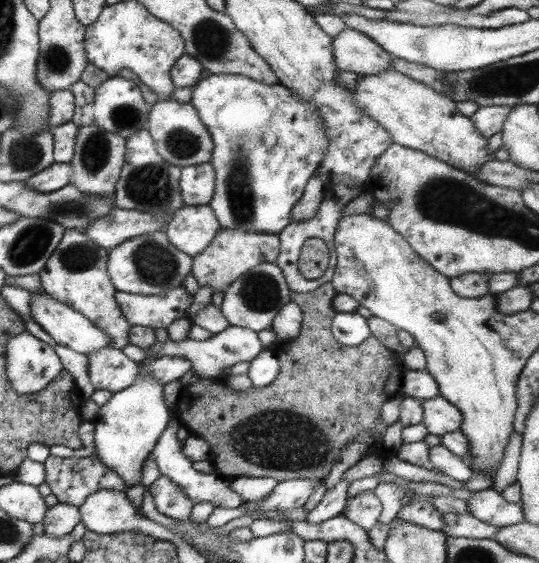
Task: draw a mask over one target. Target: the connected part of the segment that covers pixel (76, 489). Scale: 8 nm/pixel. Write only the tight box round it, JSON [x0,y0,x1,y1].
[43,455,128,508]

